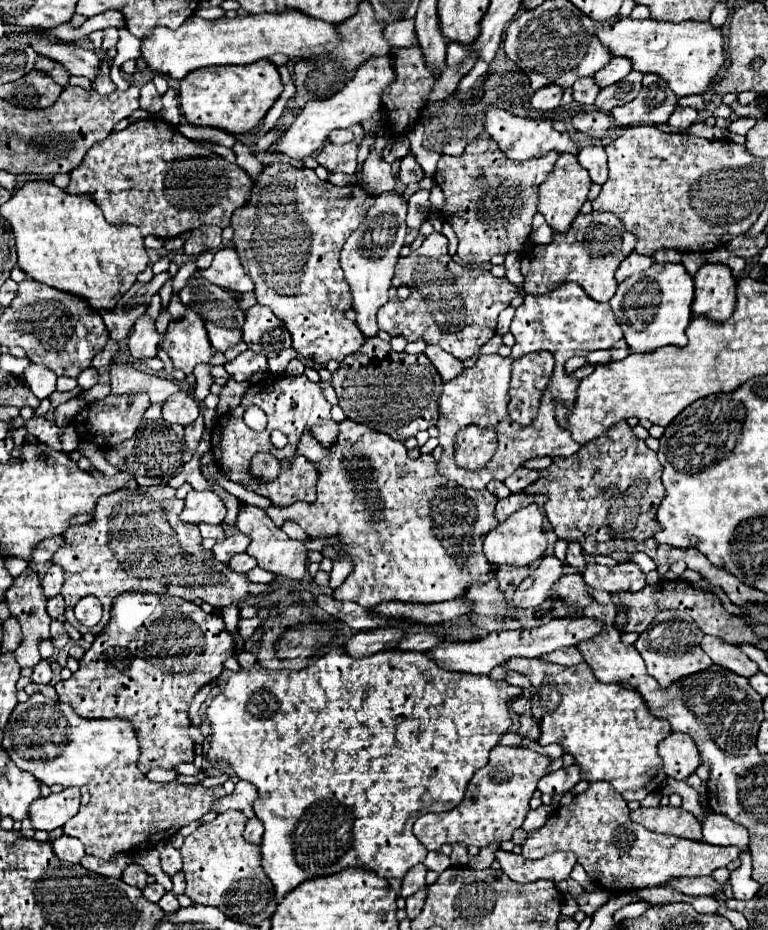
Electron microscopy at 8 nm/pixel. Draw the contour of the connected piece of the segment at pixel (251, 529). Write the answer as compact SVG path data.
M266 515L262 517L262 521L246 523L248 533L252 533L252 543L246 553L266 571L302 579L306 571L306 543L290 539L280 527L266 519Z

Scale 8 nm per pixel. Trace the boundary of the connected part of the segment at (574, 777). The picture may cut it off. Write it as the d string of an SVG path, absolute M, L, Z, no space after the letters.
M574 763L570 767L560 767L558 771L552 771L546 777L542 777L538 781L538 789L548 795L562 795L566 791L572 791L572 787L578 781L580 781L580 769Z

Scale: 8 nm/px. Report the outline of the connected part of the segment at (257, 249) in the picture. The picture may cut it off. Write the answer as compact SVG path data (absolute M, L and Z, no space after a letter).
M276 163L262 169L254 181L250 201L246 201L242 209L234 211L230 223L234 229L234 247L242 259L244 271L254 281L258 303L268 305L274 315L284 321L292 335L292 347L298 351L298 355L312 359L318 365L324 365L328 359L342 361L346 355L356 353L366 341L356 321L346 319L346 311L352 309L352 305L350 285L346 285L340 267L340 249L348 235L364 221L370 205L374 205L374 195L364 191L358 183L336 187L328 181L322 181L314 169L298 169L292 165Z

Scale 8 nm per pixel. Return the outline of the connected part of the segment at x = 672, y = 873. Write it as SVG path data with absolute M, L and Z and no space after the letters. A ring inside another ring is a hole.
M598 781L590 783L590 787L572 799L570 805L560 807L556 813L550 815L544 827L528 833L528 839L522 845L522 855L528 859L540 859L554 851L572 851L578 859L578 863L584 867L588 877L598 883L600 887L608 889L610 893L630 891L630 889L644 889L644 887L656 887L672 877L696 877L696 875L710 875L718 867L726 867L730 861L738 857L740 849L734 847L714 847L702 841L690 841L690 839L678 839L674 835L658 835L642 825L634 823L630 819L630 811L626 807L626 801L620 793L612 789L610 783Z

